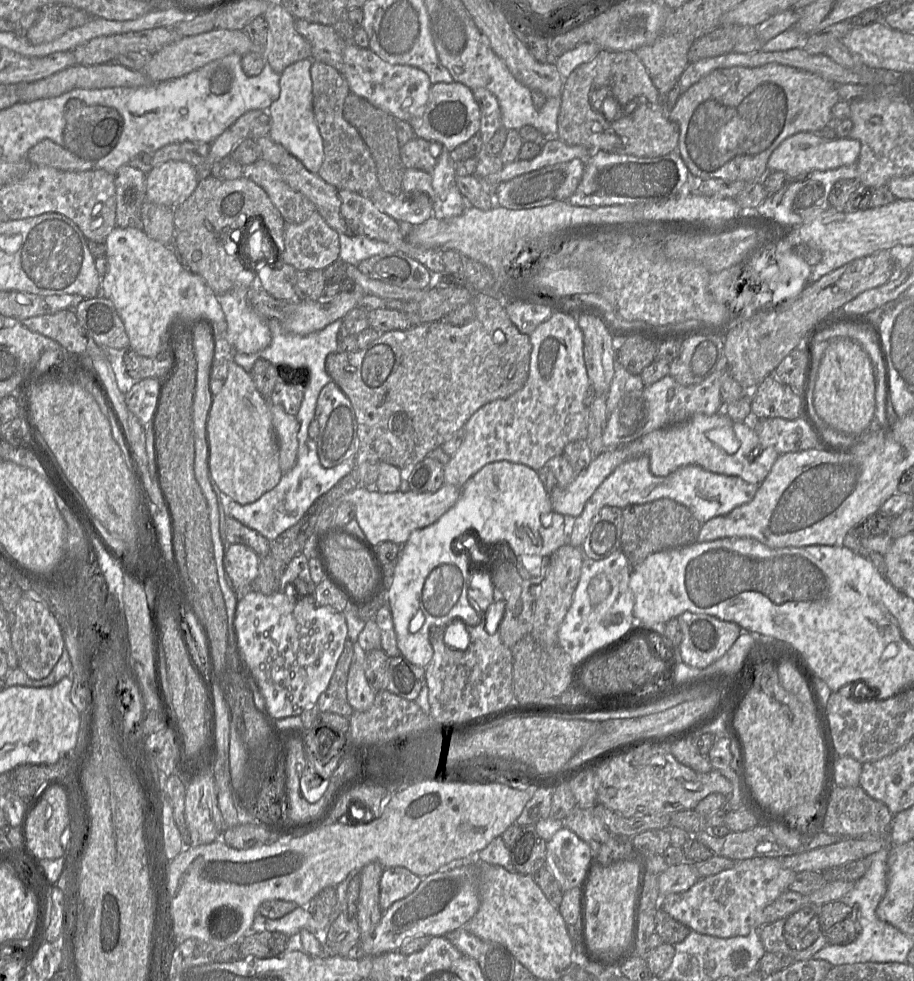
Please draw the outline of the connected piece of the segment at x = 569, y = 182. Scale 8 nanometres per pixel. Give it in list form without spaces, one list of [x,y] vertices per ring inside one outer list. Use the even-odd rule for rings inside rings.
[[[573,159],[522,174],[494,187],[495,204],[510,210],[524,210],[567,201],[577,189],[584,169],[585,160]]]

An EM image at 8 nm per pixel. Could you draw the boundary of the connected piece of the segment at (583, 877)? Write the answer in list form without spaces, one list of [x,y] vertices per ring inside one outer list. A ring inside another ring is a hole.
[[[564,826],[552,837],[546,845],[546,866],[559,882],[561,889],[566,892],[578,887],[579,893],[589,880],[589,869],[594,862],[590,846],[576,833]]]

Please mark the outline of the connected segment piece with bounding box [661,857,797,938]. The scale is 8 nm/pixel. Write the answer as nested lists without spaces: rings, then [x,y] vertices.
[[[753,857],[736,861],[735,865],[718,874],[701,878],[690,889],[680,893],[661,894],[661,909],[691,930],[717,937],[745,936],[764,924],[764,909],[783,892],[789,890],[797,872],[784,866],[777,858]]]

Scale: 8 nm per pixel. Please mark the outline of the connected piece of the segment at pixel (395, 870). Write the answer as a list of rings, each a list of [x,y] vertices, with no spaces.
[[[401,866],[384,868],[380,880],[379,900],[382,914],[393,903],[414,892],[421,880],[420,876]]]

